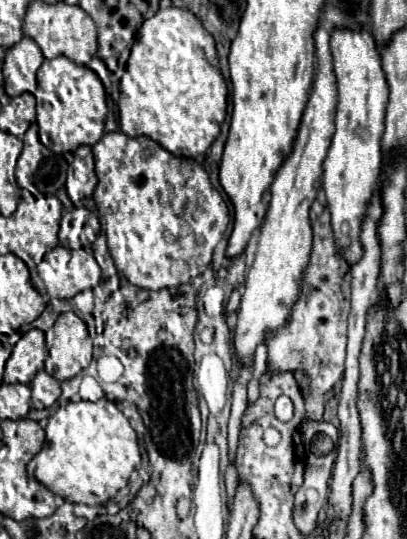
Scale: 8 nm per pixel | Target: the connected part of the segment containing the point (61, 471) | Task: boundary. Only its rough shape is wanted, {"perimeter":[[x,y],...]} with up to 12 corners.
{"perimeter":[[115,402],[51,414],[27,472],[63,500],[95,506],[139,462]]}

